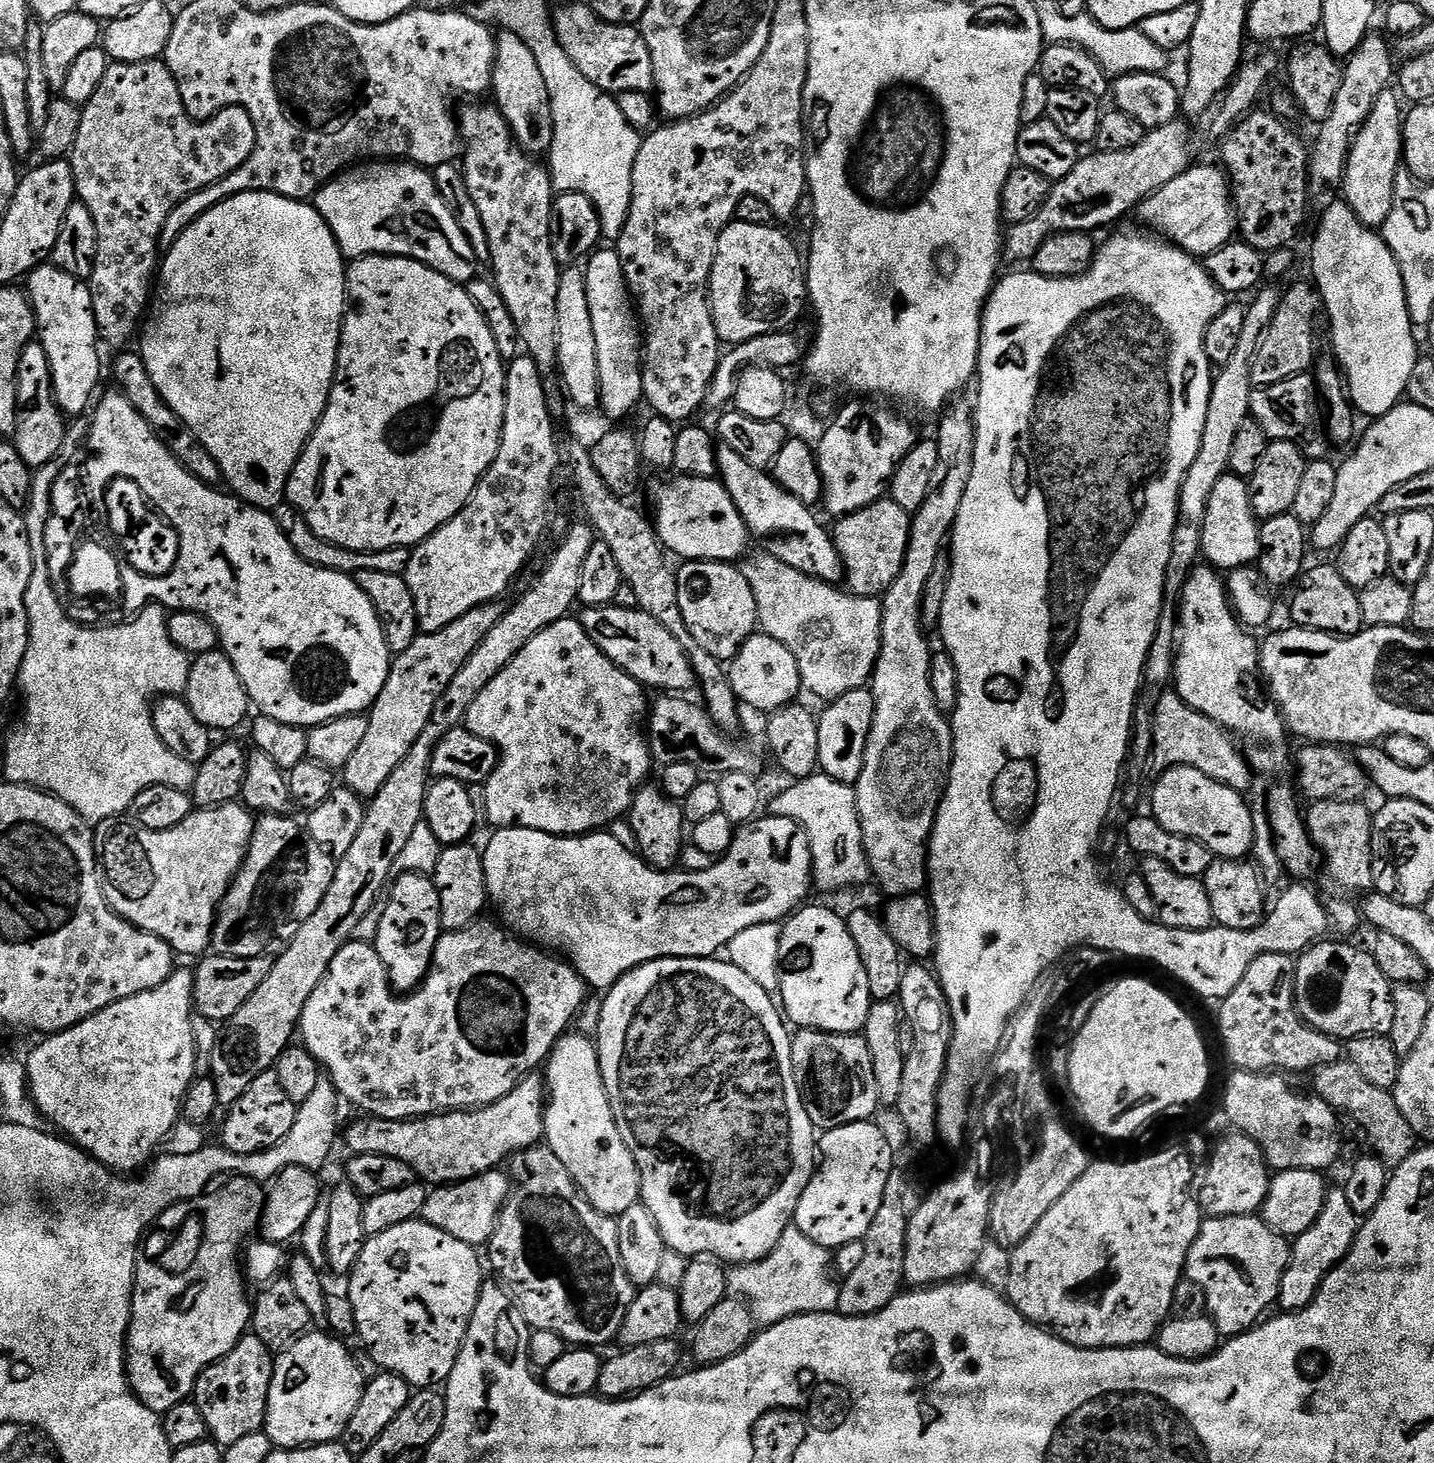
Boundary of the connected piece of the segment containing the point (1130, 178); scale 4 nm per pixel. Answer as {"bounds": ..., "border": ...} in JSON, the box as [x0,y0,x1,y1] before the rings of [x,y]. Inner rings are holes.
{"bounds":[1003,118,1193,261],"border":[[[1177,118],[1166,126],[1153,128],[1138,146],[1130,146],[1130,150],[1093,151],[1092,156],[1081,155],[1074,170],[1070,170],[1066,178],[1053,183],[1052,192],[1034,218],[1011,225],[1003,233],[1003,259],[1031,261],[1032,256],[1038,254],[1038,246],[1056,232],[1092,234],[1095,228],[1104,228],[1122,219],[1131,208],[1132,211],[1139,209],[1147,196],[1162,190],[1166,182],[1174,182],[1174,178],[1182,175],[1193,163],[1192,132],[1187,123],[1187,119]]]}

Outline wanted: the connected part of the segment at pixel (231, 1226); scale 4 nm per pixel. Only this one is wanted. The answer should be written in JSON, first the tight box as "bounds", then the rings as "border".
{"bounds":[126,1176,264,1413],"border":[[[230,1176],[221,1179],[214,1190],[167,1208],[159,1218],[158,1227],[147,1233],[136,1266],[126,1359],[132,1390],[149,1408],[166,1413],[189,1399],[196,1391],[201,1374],[230,1354],[249,1331],[253,1305],[244,1289],[242,1249],[249,1239],[247,1236],[257,1231],[262,1213],[264,1188],[244,1176]]]}

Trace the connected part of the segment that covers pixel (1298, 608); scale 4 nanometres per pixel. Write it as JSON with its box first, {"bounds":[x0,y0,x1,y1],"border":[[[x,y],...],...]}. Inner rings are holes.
{"bounds":[1292,563,1366,636],"border":[[[1331,563],[1309,567],[1295,585],[1292,596],[1292,620],[1297,628],[1309,628],[1315,632],[1329,632],[1332,636],[1355,636],[1363,632],[1366,625],[1362,618],[1362,602],[1357,589],[1342,578],[1342,574]]]}

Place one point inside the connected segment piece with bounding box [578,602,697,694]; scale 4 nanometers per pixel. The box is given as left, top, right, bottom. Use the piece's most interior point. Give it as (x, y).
(639, 644)

